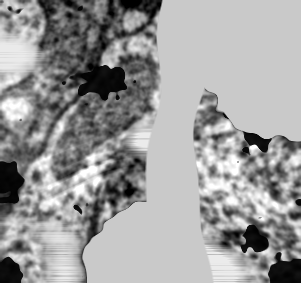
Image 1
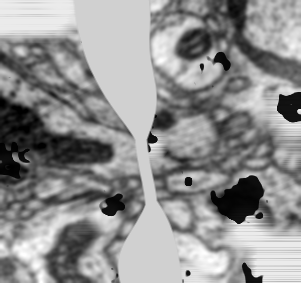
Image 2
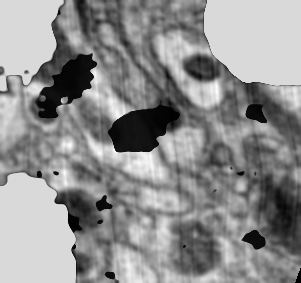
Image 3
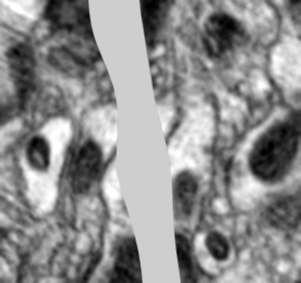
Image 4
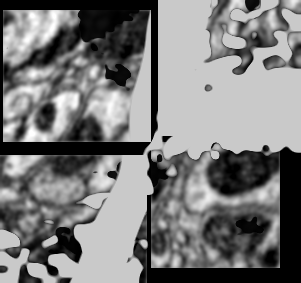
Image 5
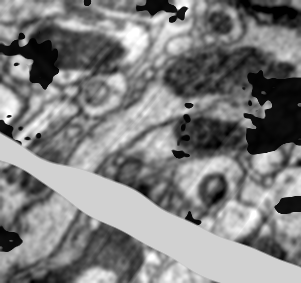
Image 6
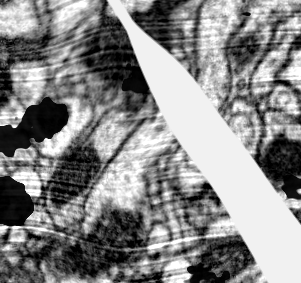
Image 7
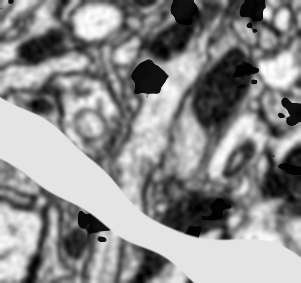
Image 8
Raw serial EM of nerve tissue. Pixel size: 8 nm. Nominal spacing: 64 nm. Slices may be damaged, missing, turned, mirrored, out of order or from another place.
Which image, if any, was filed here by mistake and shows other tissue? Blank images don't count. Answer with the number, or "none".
1

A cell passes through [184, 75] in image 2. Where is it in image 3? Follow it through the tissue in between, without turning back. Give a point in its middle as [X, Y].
[187, 59]

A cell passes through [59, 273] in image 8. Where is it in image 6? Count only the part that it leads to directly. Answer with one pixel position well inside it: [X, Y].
[52, 117]

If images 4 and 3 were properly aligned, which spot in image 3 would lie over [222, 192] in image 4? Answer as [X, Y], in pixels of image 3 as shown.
[76, 156]

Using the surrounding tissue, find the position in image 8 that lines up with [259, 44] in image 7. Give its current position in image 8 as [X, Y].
[64, 249]

